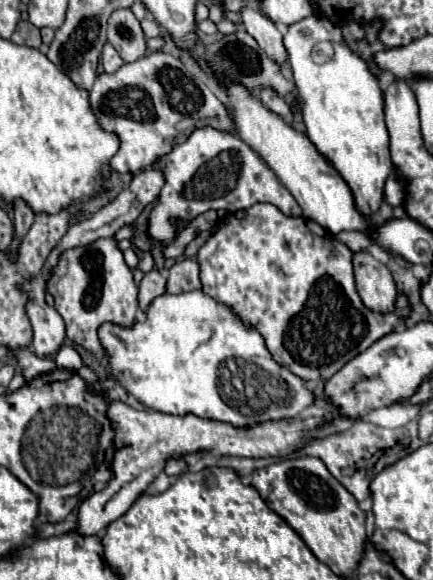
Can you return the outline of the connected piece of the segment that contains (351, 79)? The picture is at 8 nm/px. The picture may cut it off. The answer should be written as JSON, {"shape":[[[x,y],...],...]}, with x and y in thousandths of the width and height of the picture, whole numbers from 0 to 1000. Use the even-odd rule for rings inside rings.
{"shape":[[[711,28],[693,38],[679,38],[656,59],[656,79],[665,86],[665,107],[679,128],[688,166],[697,172],[697,200],[711,238],[799,310],[831,366],[859,372],[859,366],[873,366],[887,348],[887,314],[910,290],[896,262],[887,169],[873,134],[859,128],[855,110],[804,83],[785,45],[767,41],[748,28]],[[702,52],[716,52],[716,62],[702,62]],[[744,69],[762,69],[776,93],[762,110],[734,114],[721,107],[716,86]]]}

